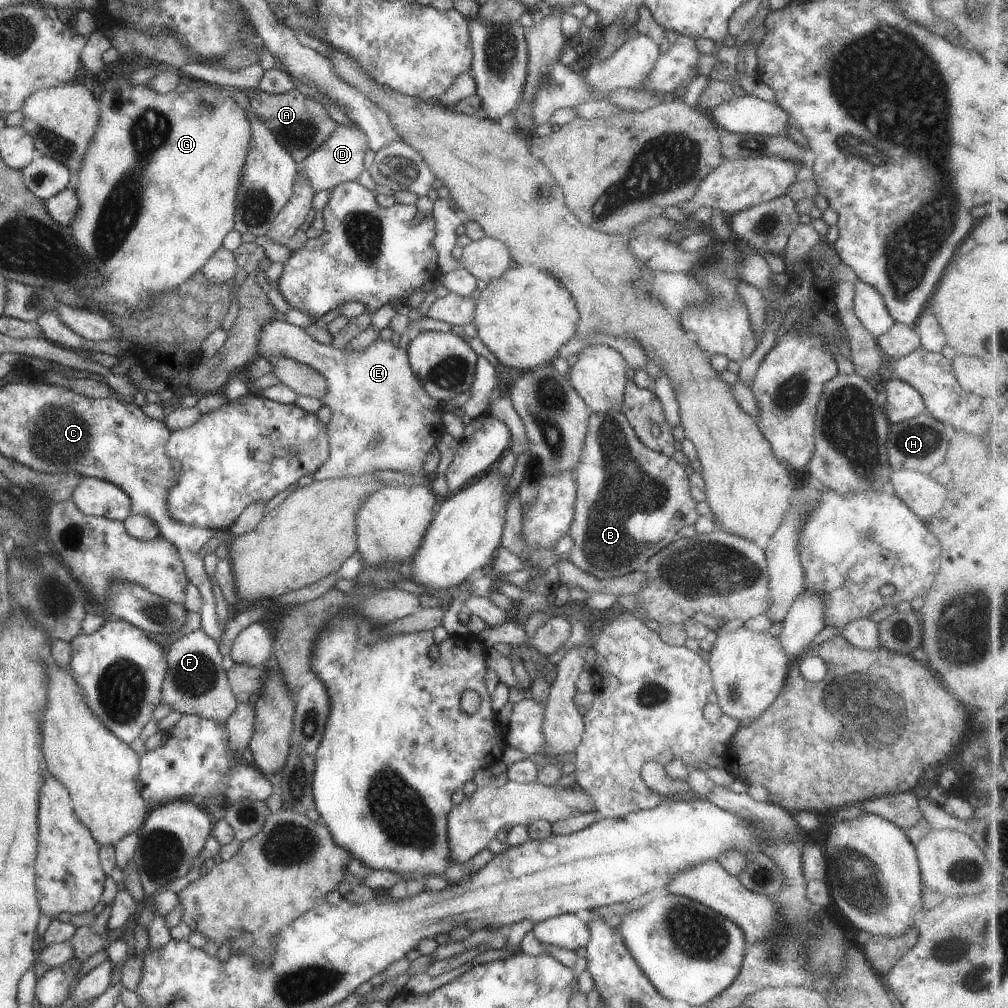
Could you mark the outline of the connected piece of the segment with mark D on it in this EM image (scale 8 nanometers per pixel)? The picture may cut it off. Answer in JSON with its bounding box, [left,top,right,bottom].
[297,123,367,191]

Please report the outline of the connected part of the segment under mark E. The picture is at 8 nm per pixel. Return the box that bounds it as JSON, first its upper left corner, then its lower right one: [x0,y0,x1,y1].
[256,319,445,481]

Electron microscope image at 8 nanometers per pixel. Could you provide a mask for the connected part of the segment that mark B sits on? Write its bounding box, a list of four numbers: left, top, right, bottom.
[566,407,699,579]

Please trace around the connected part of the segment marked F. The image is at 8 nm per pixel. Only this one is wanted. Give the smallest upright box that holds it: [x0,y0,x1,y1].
[160,629,238,722]

